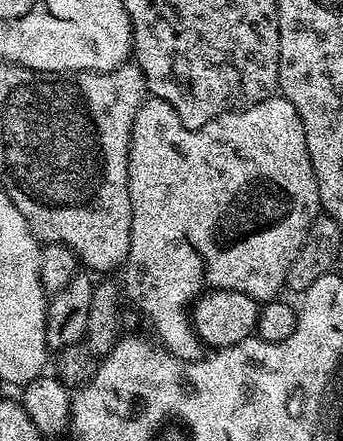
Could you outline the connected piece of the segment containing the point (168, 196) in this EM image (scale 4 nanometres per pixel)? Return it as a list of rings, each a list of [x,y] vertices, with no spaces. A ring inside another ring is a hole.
[[[282,94],[270,96],[268,100],[257,102],[253,106],[249,106],[240,112],[226,112],[217,118],[213,118],[209,122],[205,122],[205,126],[200,128],[187,128],[181,122],[181,118],[177,118],[177,114],[173,110],[173,106],[169,106],[169,102],[164,100],[156,100],[148,98],[143,101],[142,106],[137,110],[137,114],[133,118],[133,130],[131,131],[131,145],[129,146],[129,198],[131,199],[131,254],[125,265],[125,273],[127,272],[127,288],[125,284],[125,296],[132,300],[141,311],[147,315],[149,323],[155,327],[154,335],[157,337],[158,343],[162,344],[167,351],[174,354],[179,360],[198,360],[204,355],[205,345],[200,340],[199,335],[195,333],[195,327],[191,324],[191,314],[189,309],[194,305],[195,301],[208,290],[217,288],[228,288],[229,290],[237,290],[241,294],[249,294],[249,298],[260,302],[276,299],[280,295],[279,291],[284,291],[287,282],[287,271],[289,266],[293,266],[293,258],[297,258],[297,254],[301,250],[301,246],[307,237],[309,226],[313,222],[313,218],[320,215],[319,191],[317,190],[317,178],[313,174],[313,162],[309,162],[309,146],[305,146],[305,126],[301,126],[301,118],[297,114],[297,110],[293,110],[293,102],[289,102]]]

